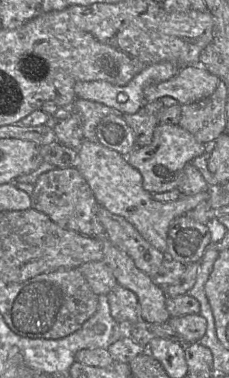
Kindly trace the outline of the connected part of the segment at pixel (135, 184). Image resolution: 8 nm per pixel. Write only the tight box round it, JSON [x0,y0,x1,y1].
[77,139,210,253]

